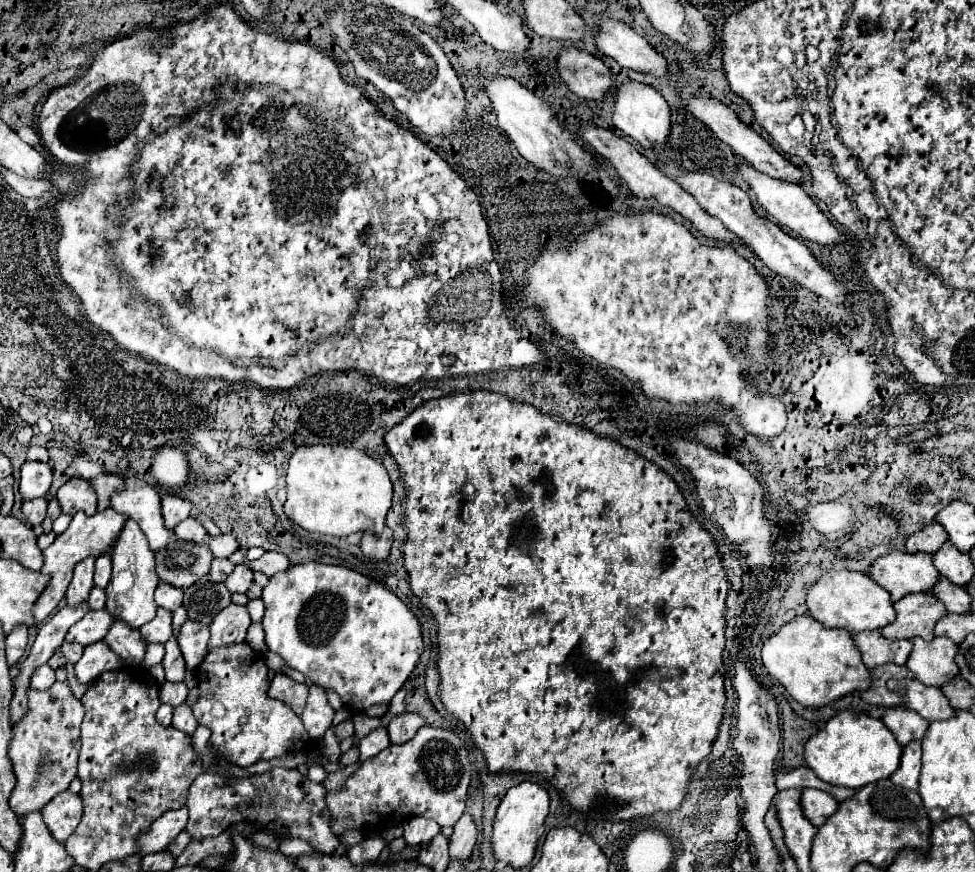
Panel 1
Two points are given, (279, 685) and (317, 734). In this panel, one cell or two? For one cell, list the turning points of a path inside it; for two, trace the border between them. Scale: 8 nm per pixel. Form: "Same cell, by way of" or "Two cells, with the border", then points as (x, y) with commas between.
Two cells, with the border (301, 716), (302, 712), (304, 712), (304, 710), (306, 709), (307, 699), (309, 696), (309, 687)

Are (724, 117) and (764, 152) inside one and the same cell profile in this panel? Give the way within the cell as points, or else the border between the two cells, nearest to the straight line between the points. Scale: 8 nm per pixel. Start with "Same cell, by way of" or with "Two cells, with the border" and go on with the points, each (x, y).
Same cell, by way of (739, 139)

